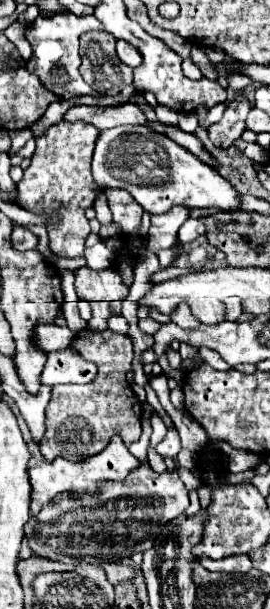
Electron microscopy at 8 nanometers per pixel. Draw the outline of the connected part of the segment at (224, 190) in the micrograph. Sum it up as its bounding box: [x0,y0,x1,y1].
[92,125,242,213]

